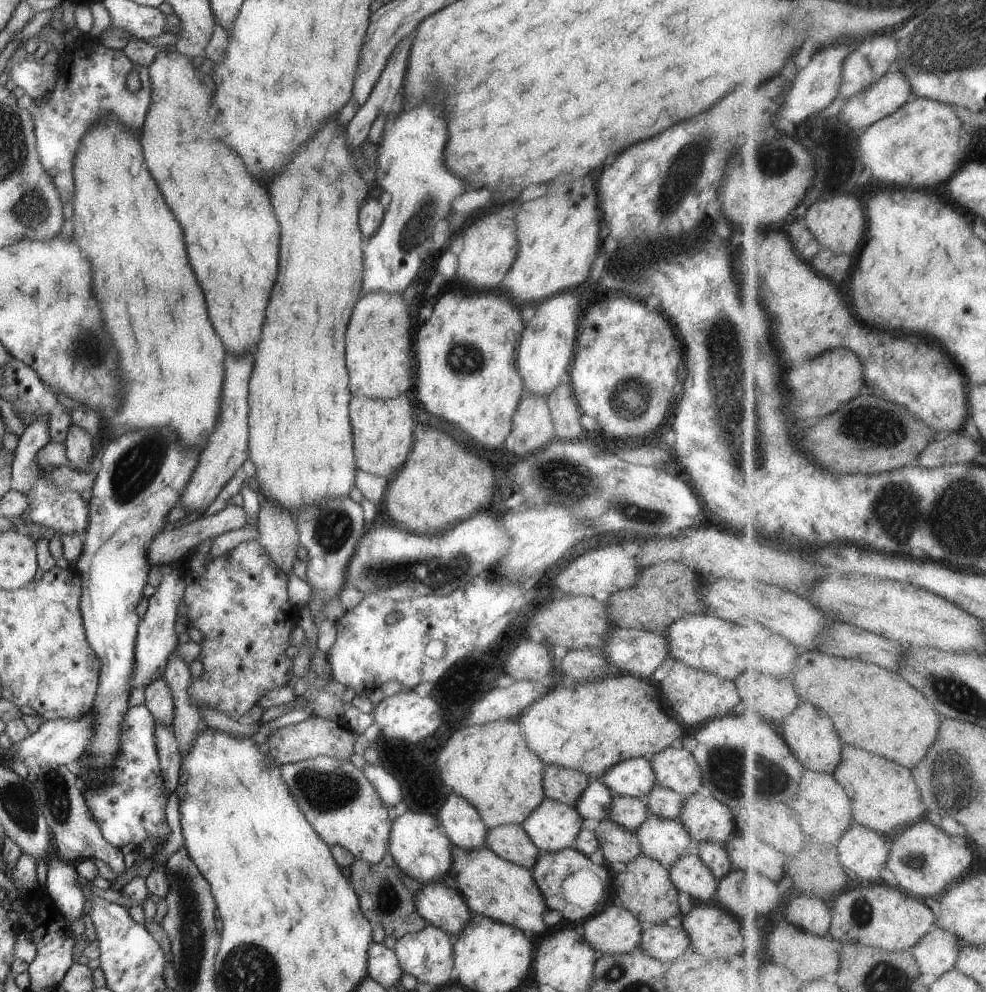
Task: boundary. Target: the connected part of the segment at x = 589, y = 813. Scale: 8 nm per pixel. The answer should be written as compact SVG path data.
M598 779L590 781L588 788L582 792L582 796L576 800L576 810L583 819L606 820L610 812L613 794Z

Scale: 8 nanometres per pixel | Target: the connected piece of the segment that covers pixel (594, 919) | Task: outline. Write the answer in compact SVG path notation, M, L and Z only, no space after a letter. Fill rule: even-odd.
M616 901L584 920L578 929L585 941L601 955L630 954L639 948L643 930L638 919Z

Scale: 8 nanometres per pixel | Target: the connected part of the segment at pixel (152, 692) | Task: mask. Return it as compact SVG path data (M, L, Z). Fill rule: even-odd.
M162 678L145 688L145 705L156 722L170 726L174 720L174 698L166 681Z

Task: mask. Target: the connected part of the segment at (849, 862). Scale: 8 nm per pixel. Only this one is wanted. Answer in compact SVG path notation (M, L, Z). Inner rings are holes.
M856 824L839 844L842 864L868 883L882 882L882 872L888 867L893 848L886 833Z

